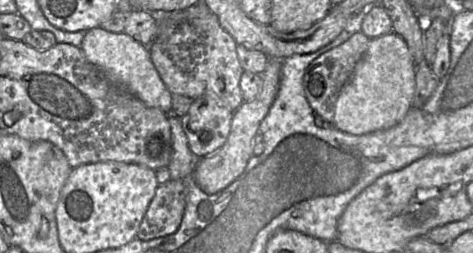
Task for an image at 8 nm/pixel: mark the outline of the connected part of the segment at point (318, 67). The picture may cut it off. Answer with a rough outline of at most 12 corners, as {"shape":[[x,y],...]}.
{"shape":[[362,31],[306,68],[303,88],[316,115],[334,126],[340,90],[367,50]]}

